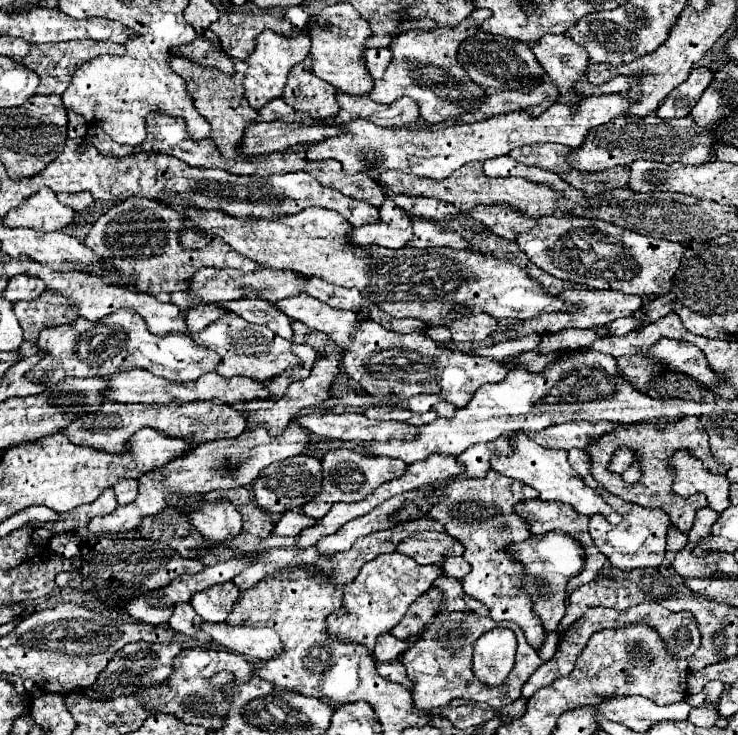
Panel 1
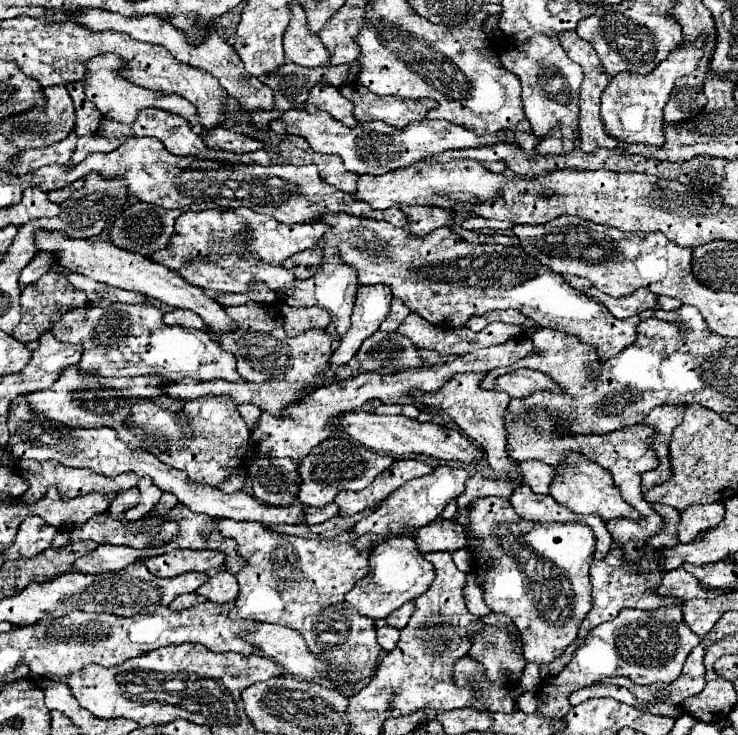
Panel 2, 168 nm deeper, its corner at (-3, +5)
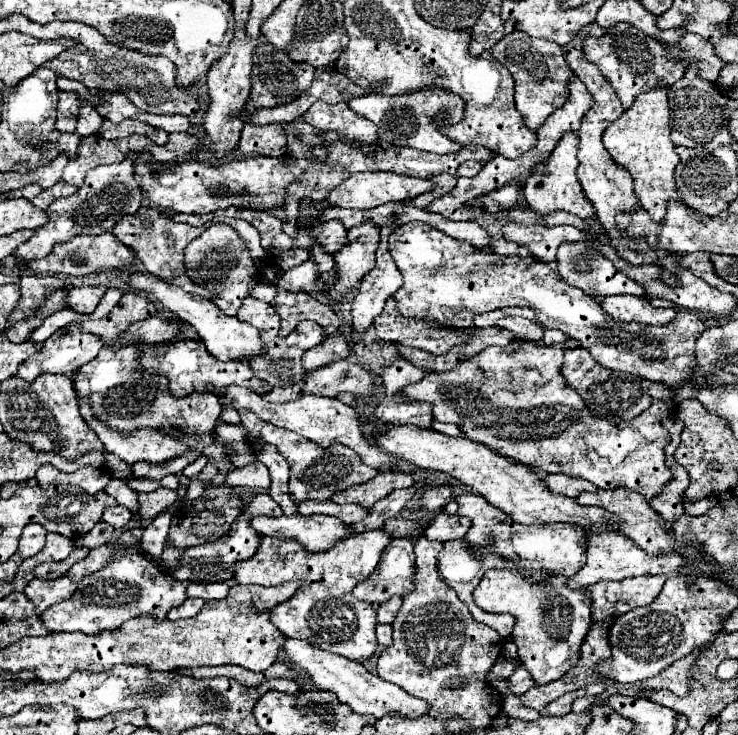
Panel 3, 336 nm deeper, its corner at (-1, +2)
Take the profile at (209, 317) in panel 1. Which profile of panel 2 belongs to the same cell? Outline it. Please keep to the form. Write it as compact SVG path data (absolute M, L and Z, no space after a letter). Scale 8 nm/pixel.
M172 310L164 314L164 322L170 326L184 326L184 328L204 328L202 318L198 318L198 314L194 314L192 310Z

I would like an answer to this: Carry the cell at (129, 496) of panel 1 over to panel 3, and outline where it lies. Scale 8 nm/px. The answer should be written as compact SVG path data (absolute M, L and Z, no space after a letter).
M116 505L116 507L108 507L102 515L102 519L106 523L110 523L114 529L124 529L126 523L132 519L132 513L128 509L124 509L122 505Z

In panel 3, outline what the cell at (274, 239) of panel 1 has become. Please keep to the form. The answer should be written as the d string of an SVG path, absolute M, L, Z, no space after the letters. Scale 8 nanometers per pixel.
M428 223L400 225L398 229L394 229L388 247L398 271L404 277L404 285L394 295L397 309L404 317L436 321L438 325L448 325L450 329L464 329L472 327L474 317L480 313L488 313L502 307L530 307L536 311L536 321L544 329L560 329L564 335L576 337L602 367L626 371L650 381L664 381L672 389L694 381L694 367L698 365L694 355L694 343L706 329L706 321L692 311L678 311L670 323L658 327L642 323L622 323L612 319L594 301L594 297L584 295L580 289L570 287L566 281L562 281L560 275L554 273L548 263L534 257L504 257L498 253L472 249L472 245L444 235Z

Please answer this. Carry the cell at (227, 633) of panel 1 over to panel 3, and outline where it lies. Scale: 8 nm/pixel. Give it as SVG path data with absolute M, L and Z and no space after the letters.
M286 639L282 651L286 653L286 657L296 667L300 667L302 671L306 671L312 677L312 683L318 689L336 693L340 697L340 701L350 705L350 709L354 713L374 715L378 719L384 717L384 715L400 715L402 719L418 719L418 717L422 717L422 715L426 715L430 711L430 705L426 701L408 695L404 689L400 689L394 683L388 683L388 681L384 681L380 677L374 677L360 663L344 659L344 657L328 653L328 651L322 651L322 649L316 649L314 645L308 645L308 641Z

